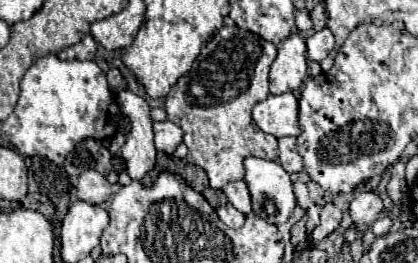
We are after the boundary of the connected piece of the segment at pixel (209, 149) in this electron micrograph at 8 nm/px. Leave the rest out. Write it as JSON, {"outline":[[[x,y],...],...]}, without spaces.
{"outline":[[[223,27],[219,31],[219,41],[215,47],[207,47],[207,55],[201,55],[193,61],[193,67],[189,73],[185,73],[175,87],[169,91],[165,99],[165,111],[167,119],[177,123],[183,129],[183,143],[187,145],[187,163],[193,163],[201,169],[205,169],[211,187],[223,189],[231,181],[241,181],[245,177],[243,161],[251,155],[263,157],[263,159],[277,159],[277,139],[273,135],[265,135],[253,125],[251,109],[257,101],[265,99],[269,95],[269,67],[277,57],[277,47],[259,35],[239,29],[239,27]]]}

